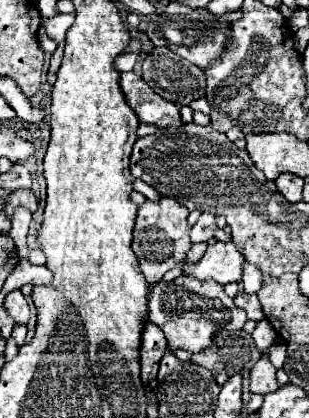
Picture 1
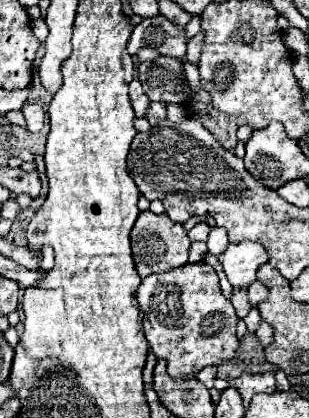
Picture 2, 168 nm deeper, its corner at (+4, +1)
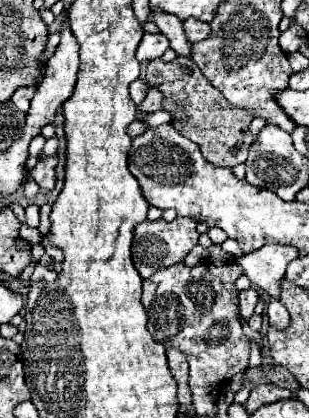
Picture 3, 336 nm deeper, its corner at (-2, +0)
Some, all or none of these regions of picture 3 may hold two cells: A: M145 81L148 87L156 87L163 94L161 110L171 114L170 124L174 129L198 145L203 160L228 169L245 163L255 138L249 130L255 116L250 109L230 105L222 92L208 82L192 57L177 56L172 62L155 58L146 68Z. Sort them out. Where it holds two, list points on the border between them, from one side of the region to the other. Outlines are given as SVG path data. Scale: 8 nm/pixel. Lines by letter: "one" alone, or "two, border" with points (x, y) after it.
A: one

